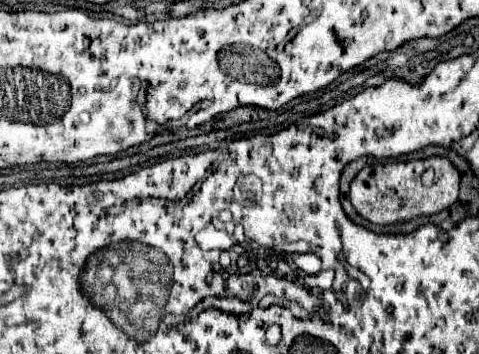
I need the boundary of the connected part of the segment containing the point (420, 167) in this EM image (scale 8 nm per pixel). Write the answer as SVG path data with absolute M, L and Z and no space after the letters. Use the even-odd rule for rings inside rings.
M429 157L429 159L419 159L419 161L409 161L409 163L377 163L377 165L367 165L365 169L359 171L359 175L351 183L351 203L355 211L379 225L389 225L389 223L399 223L399 221L411 221L415 217L427 217L435 215L449 205L457 201L459 195L459 171L447 161L445 157ZM425 169L433 169L435 179L431 185L423 185L421 175Z

